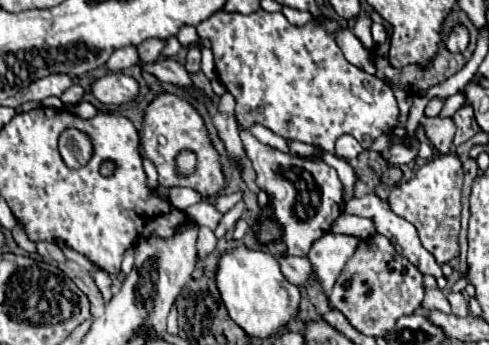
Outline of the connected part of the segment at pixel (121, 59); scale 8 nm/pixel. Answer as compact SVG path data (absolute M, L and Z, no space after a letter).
M129 46L129 48L119 48L117 52L113 52L113 56L107 60L105 68L107 70L113 70L113 72L119 72L119 70L125 70L125 68L131 68L137 64L137 48L135 46Z

